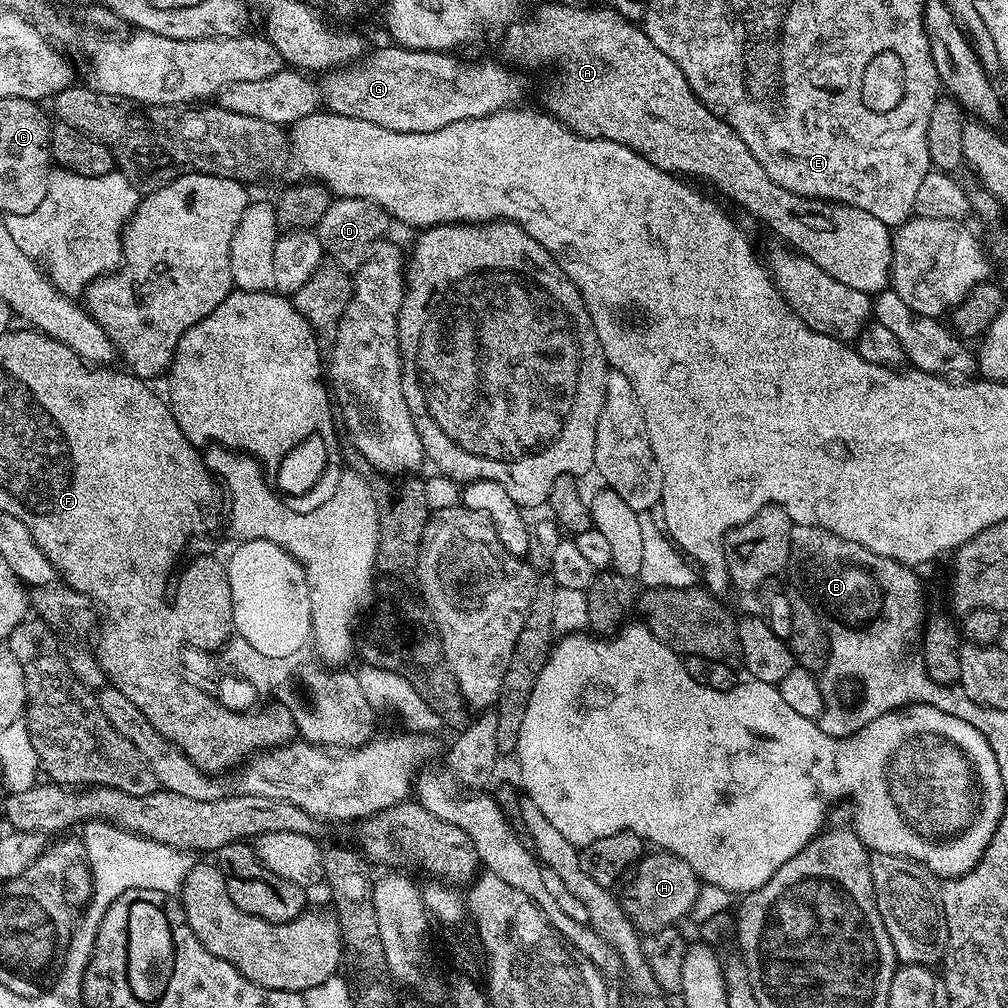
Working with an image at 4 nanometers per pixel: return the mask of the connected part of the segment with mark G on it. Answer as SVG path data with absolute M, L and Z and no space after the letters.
M391 46L392 48L380 48L377 52L369 51L367 55L356 61L355 64L349 64L342 68L333 68L319 81L320 99L323 107L327 111L345 116L346 118L358 118L358 122L374 122L374 126L382 126L382 130L394 130L395 132L433 132L442 130L442 126L450 126L450 122L462 122L470 118L482 118L495 112L501 112L502 109L515 105L524 96L524 80L516 72L511 72L507 68L509 65L495 64L492 60L459 60L459 55L452 52L427 52L426 50L414 50L413 48L402 48Z

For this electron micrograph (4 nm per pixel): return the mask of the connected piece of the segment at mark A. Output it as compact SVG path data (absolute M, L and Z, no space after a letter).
M544 4L525 24L517 22L507 29L504 38L504 52L509 56L509 61L517 60L524 64L527 60L556 60L560 67L560 77L545 94L543 107L549 116L553 116L570 131L586 138L618 142L663 172L713 184L726 199L745 208L774 235L781 236L785 240L781 241L791 251L810 258L814 266L826 270L830 278L838 278L838 282L843 282L845 286L854 286L854 290L869 294L879 294L889 287L893 237L889 225L878 222L874 214L866 214L866 210L851 208L849 204L806 198L778 186L778 182L774 182L774 178L762 170L758 158L750 154L750 146L746 146L746 142L738 138L738 134L727 122L715 116L696 97L690 82L682 70L678 70L674 58L662 54L662 50L650 42L639 23L619 16L607 6L575 8L572 4Z

